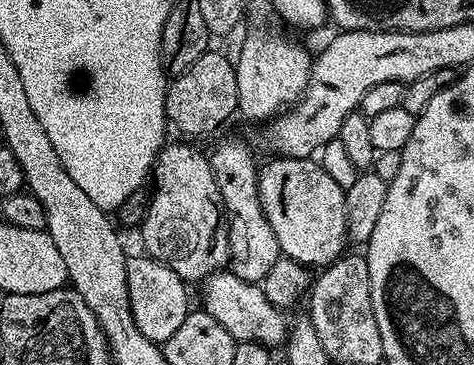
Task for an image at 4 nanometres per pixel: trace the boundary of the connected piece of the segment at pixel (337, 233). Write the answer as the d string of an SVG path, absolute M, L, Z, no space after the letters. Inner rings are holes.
M281 158L270 159L268 166L264 165L259 172L259 195L261 208L269 220L269 228L273 228L273 236L277 236L279 253L284 258L292 258L294 262L308 268L322 268L336 262L348 249L347 209L345 196L347 192L336 184L325 172L318 161L311 158Z

